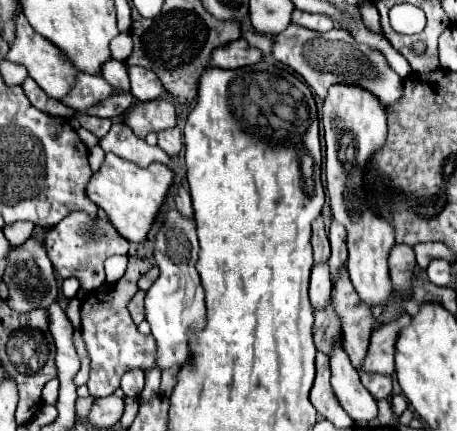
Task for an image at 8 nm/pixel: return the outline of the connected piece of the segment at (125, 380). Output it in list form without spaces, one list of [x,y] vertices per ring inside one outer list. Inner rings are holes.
[[[139,369],[126,372],[121,378],[121,388],[125,396],[139,396],[145,385],[145,374]]]

